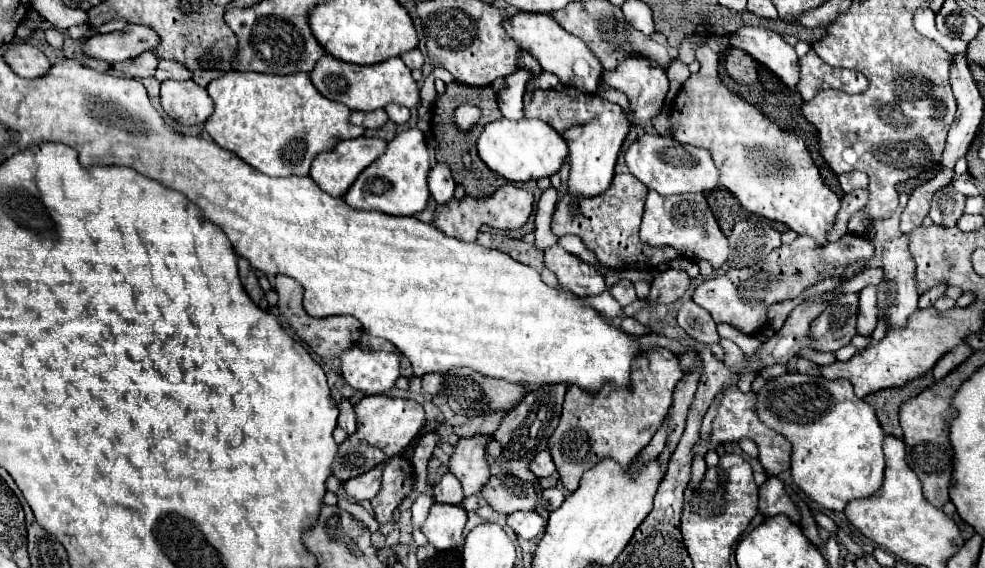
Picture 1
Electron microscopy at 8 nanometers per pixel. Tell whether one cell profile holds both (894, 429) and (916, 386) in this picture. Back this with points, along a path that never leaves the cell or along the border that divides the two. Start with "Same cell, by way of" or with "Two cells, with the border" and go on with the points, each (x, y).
Same cell, by way of (891, 407)

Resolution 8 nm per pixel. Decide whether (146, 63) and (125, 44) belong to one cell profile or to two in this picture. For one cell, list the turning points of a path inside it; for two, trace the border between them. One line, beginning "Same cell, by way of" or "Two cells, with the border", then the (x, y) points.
Two cells, with the border (111, 66), (114, 63), (126, 61), (126, 59), (133, 59), (134, 57), (137, 57), (138, 55), (145, 53), (146, 51), (151, 51)

